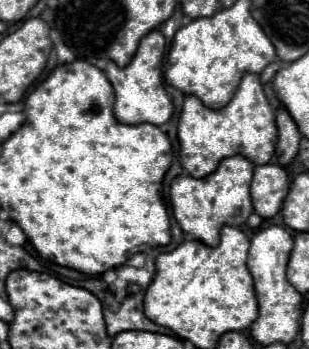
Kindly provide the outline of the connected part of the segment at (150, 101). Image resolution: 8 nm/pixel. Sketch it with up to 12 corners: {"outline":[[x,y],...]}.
{"outline":[[151,31],[127,67],[107,63],[121,123],[163,125],[165,37]]}

